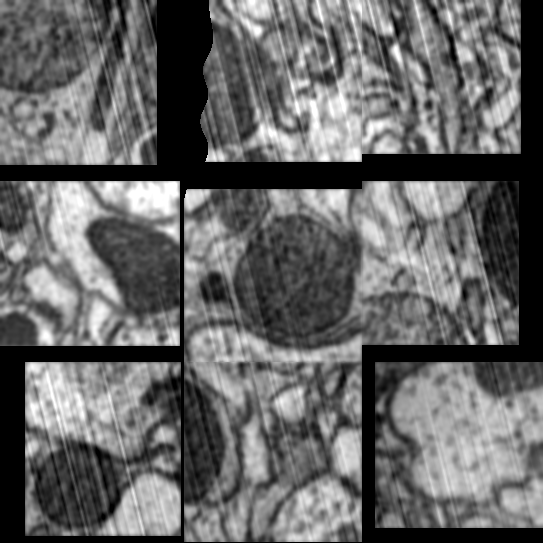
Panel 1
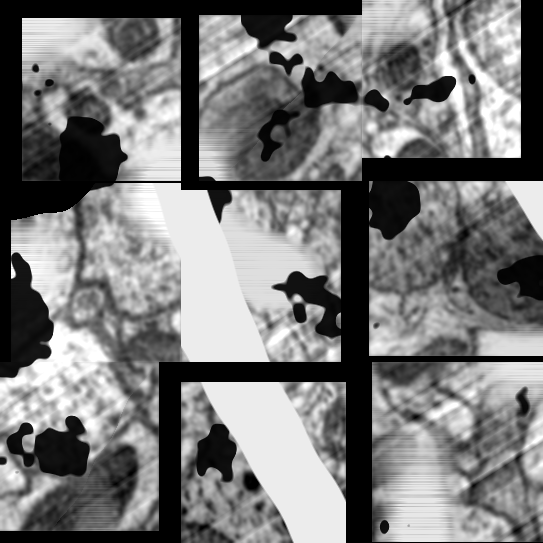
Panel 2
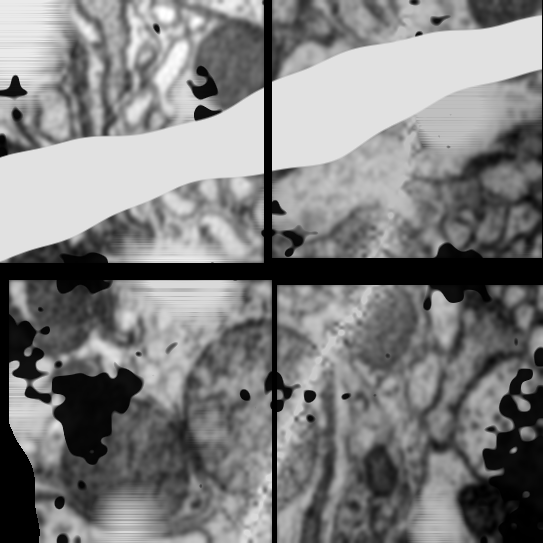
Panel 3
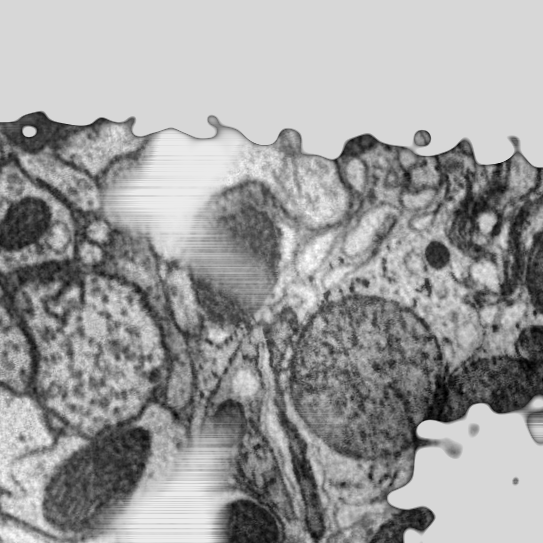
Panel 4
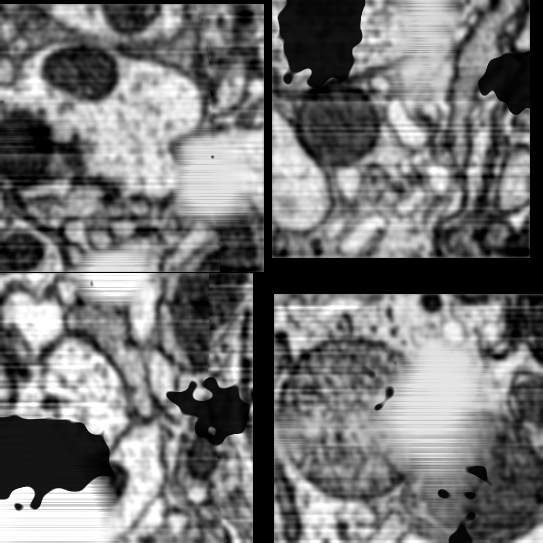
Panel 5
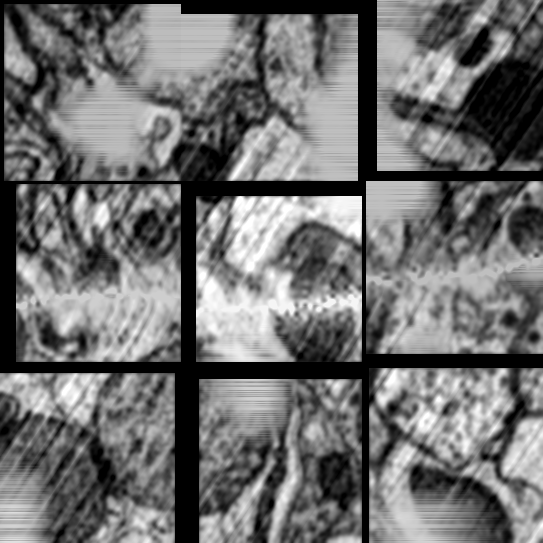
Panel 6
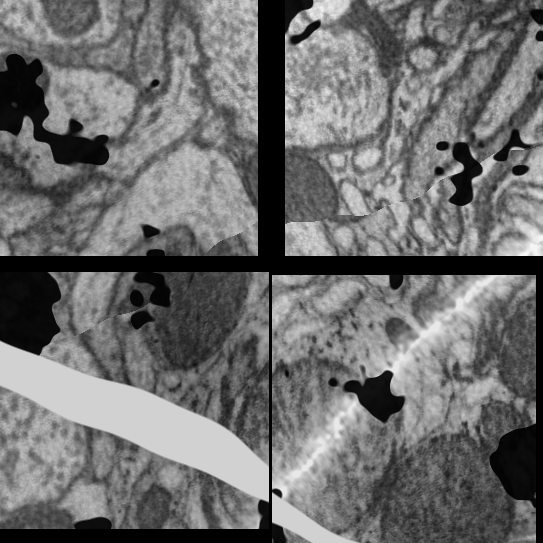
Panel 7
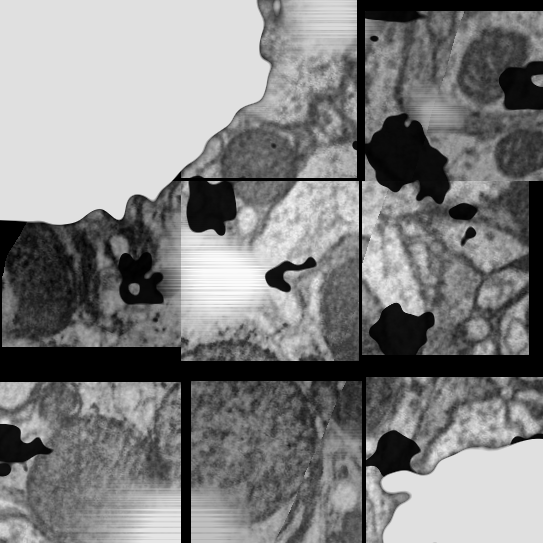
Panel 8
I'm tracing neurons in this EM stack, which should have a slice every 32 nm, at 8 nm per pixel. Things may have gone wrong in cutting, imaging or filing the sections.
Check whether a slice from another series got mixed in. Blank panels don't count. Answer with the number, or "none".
none

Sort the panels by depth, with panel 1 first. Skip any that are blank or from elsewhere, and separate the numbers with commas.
1, 5, 3, 7, 8, 4, 2, 6

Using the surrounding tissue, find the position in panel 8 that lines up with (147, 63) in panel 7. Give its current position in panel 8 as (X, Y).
(417, 78)

